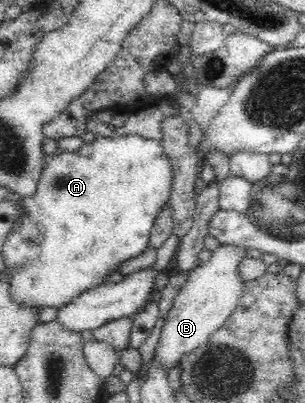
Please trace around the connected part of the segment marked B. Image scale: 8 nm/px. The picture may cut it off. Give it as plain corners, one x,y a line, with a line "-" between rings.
221,245
211,253
208,262
199,264
174,298
173,306
164,320
155,354
159,363
168,370
178,366
186,356
193,357
194,351
207,344
209,336
227,322
228,316
237,308
243,294
244,281
239,275
239,266
247,257
248,249
233,245

